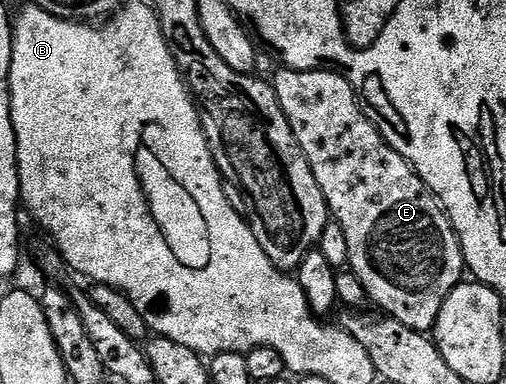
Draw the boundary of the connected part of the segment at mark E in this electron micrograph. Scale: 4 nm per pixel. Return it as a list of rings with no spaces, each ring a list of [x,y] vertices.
[[[282,67],[275,73],[274,79],[272,78],[272,86],[280,101],[280,109],[284,113],[284,117],[288,117],[288,125],[292,125],[292,133],[296,137],[300,149],[304,149],[304,153],[308,157],[308,165],[312,165],[312,173],[324,193],[326,204],[330,206],[333,222],[339,223],[344,229],[344,237],[348,237],[348,253],[350,254],[348,267],[364,285],[367,300],[371,304],[374,302],[382,310],[379,312],[385,313],[391,319],[400,321],[404,325],[423,333],[433,332],[434,322],[448,297],[448,293],[452,293],[452,289],[456,289],[464,279],[462,246],[458,244],[458,234],[454,232],[454,226],[451,225],[450,218],[442,210],[438,198],[430,192],[425,181],[416,174],[413,165],[399,151],[389,147],[385,137],[378,132],[376,125],[362,110],[362,104],[354,93],[354,86],[343,75],[338,75],[334,71],[294,71],[290,67]]]

